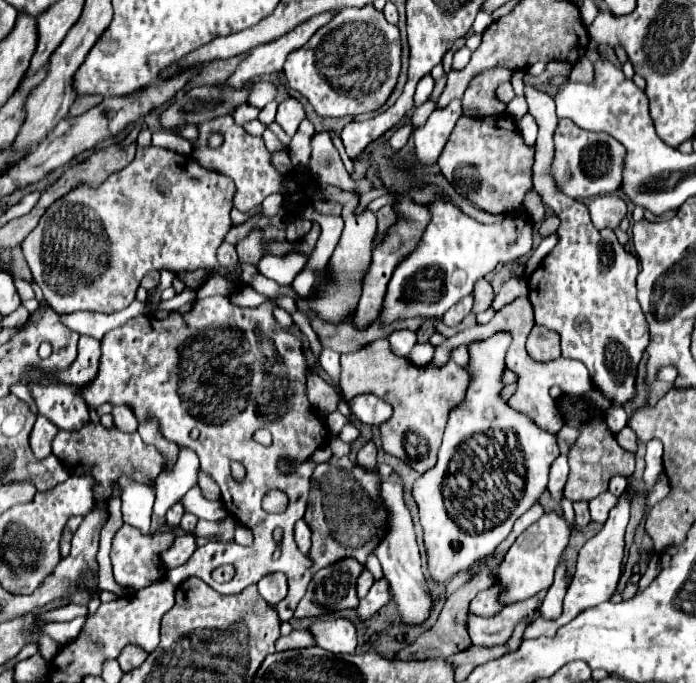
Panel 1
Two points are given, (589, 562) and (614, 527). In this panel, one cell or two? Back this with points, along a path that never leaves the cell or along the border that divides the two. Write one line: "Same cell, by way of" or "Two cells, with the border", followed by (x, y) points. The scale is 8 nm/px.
Same cell, by way of (595, 543)

